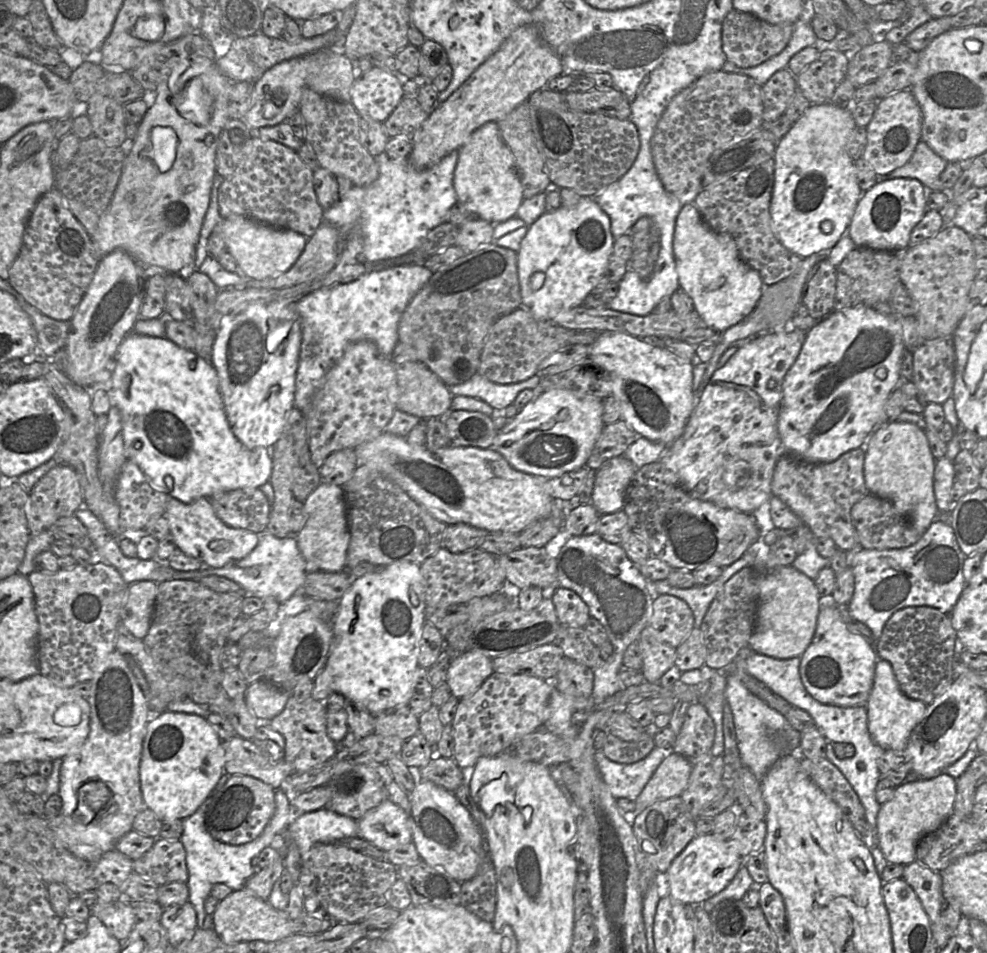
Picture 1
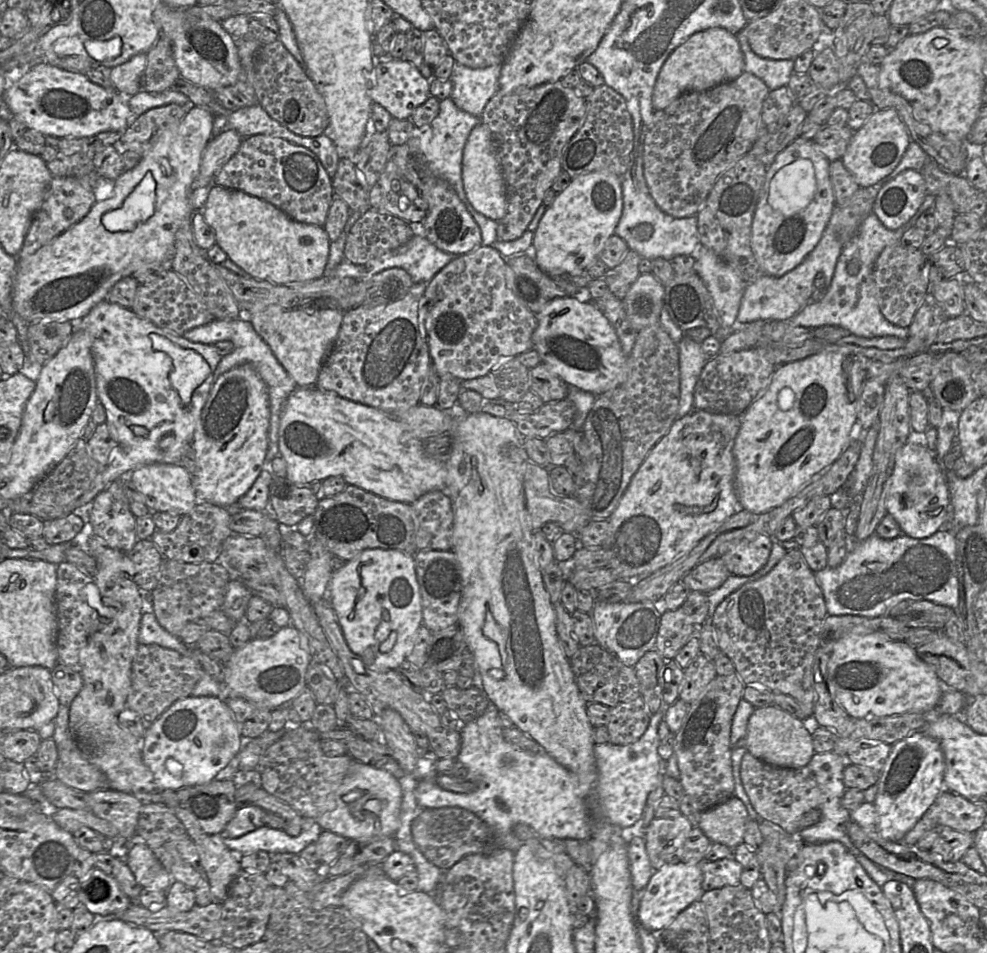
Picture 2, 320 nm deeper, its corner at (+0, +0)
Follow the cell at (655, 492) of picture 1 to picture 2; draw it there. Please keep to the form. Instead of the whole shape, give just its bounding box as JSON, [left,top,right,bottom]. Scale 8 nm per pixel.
[721,535,772,576]

